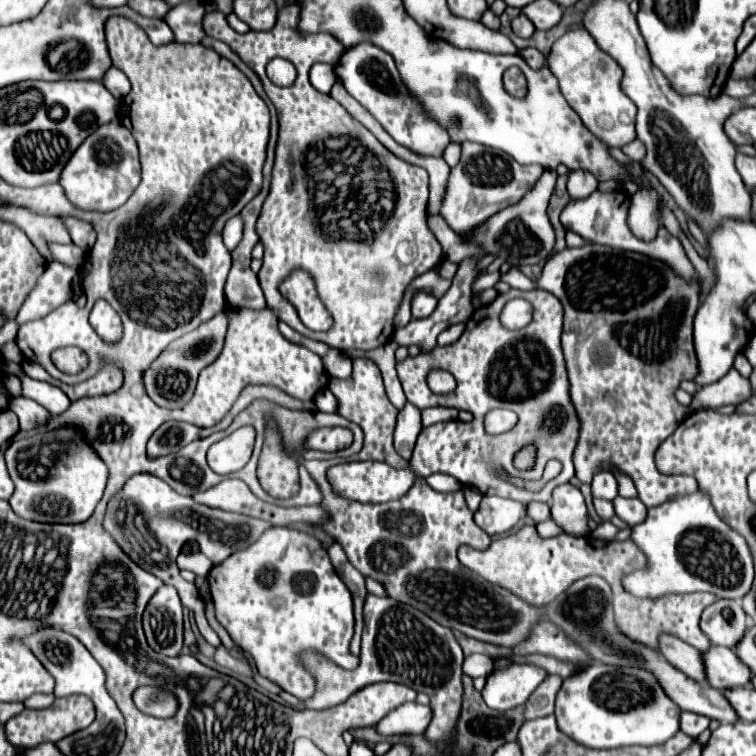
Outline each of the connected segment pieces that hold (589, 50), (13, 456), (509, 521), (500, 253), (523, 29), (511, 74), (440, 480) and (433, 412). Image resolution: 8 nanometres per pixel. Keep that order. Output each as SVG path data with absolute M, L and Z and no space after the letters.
M586 29L568 31L554 43L550 53L550 71L556 73L560 91L568 105L580 115L586 129L590 129L600 141L610 147L624 147L636 139L636 107L620 89L624 71L608 53L596 47L594 37Z
M72 425L42 431L26 439L14 439L6 451L6 467L16 483L16 491L10 497L12 509L20 517L28 521L40 521L40 523L82 523L86 521L94 513L98 501L102 499L106 481L108 481L108 467L88 443L86 433L80 427L72 427Z
M482 497L480 507L474 513L474 521L488 535L498 535L516 527L516 523L524 515L526 515L524 503L502 497Z
M544 171L540 181L530 189L530 193L524 195L524 199L520 203L516 203L512 209L504 209L504 213L496 213L496 217L492 217L492 221L488 221L488 225L482 225L480 233L476 233L476 237L470 241L456 237L456 233L452 233L452 229L440 215L436 215L436 217L430 215L428 225L434 231L436 239L440 241L440 245L444 249L444 257L452 263L460 263L464 257L470 257L472 253L494 253L496 257L502 257L504 261L508 261L514 267L536 265L536 263L546 261L556 243L554 227L546 215L548 199L554 191L556 177L558 177L556 171Z
M520 13L520 15L512 21L512 31L514 31L518 37L528 39L528 37L532 37L532 33L536 31L536 27L532 25L532 21L530 21L524 13Z
M512 67L512 69L508 69L508 71L504 73L504 89L506 89L512 97L520 97L520 99L526 97L526 91L528 91L528 87L526 87L526 77L522 75L520 69Z
M434 473L426 479L426 483L434 489L434 491L442 491L442 493L450 493L450 491L460 491L462 485L452 477L452 475L444 475L444 473Z
M446 407L424 409L424 427L440 421L450 421L450 419L458 419L458 409L446 409Z

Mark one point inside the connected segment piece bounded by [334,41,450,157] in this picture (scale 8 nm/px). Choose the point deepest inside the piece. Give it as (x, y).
(368, 73)

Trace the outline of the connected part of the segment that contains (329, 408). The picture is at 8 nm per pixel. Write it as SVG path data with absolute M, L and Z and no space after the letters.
M322 389L318 395L316 395L316 405L320 411L324 413L336 413L338 411L338 399L328 391L328 389Z

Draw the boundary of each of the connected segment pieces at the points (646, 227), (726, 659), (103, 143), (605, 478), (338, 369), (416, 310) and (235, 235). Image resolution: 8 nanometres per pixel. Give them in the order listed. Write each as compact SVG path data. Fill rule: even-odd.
M646 187L646 189L638 189L632 195L632 209L628 213L628 225L632 225L632 233L636 233L636 237L650 241L652 237L656 237L656 229L660 227L658 223L658 211L660 211L660 195L656 189Z
M710 647L704 657L708 657L708 683L720 691L734 687L748 687L752 681L752 671L744 665L732 649Z
M120 121L102 125L74 151L66 163L60 185L64 187L68 199L88 211L112 211L128 201L140 183L140 161L138 147L132 133Z
M598 473L592 481L592 497L614 501L618 497L618 481L612 473Z
M334 347L328 349L328 353L322 357L322 361L324 361L326 372L331 377L346 379L352 373L352 361L346 359L346 357L342 357L340 351L334 349Z
M416 293L414 299L412 299L412 317L414 319L426 319L426 317L432 315L436 305L438 305L438 299L434 295Z
M240 215L232 217L232 219L226 223L226 227L224 227L224 231L222 231L222 237L224 237L224 245L228 247L228 251L234 251L234 247L240 243L240 239L242 239L242 229L244 229L244 223L242 223L242 217L240 217Z

